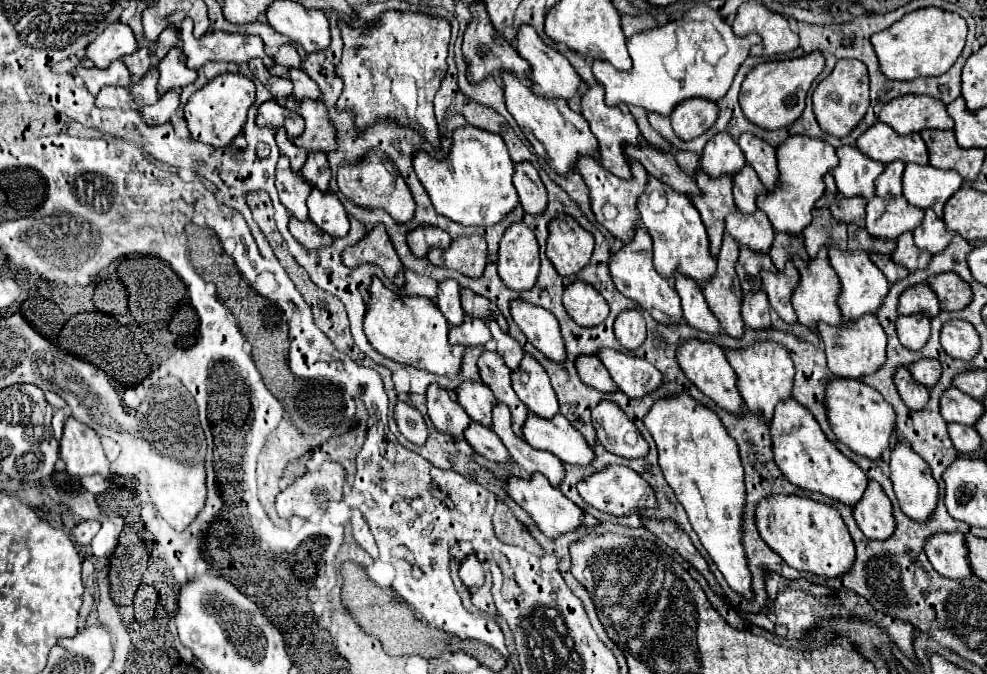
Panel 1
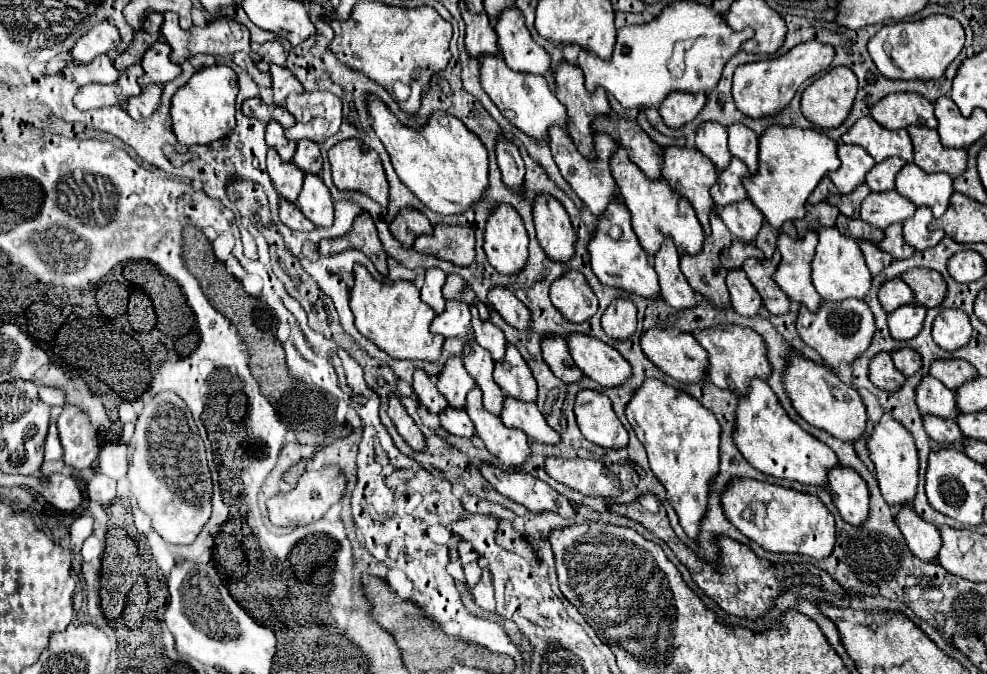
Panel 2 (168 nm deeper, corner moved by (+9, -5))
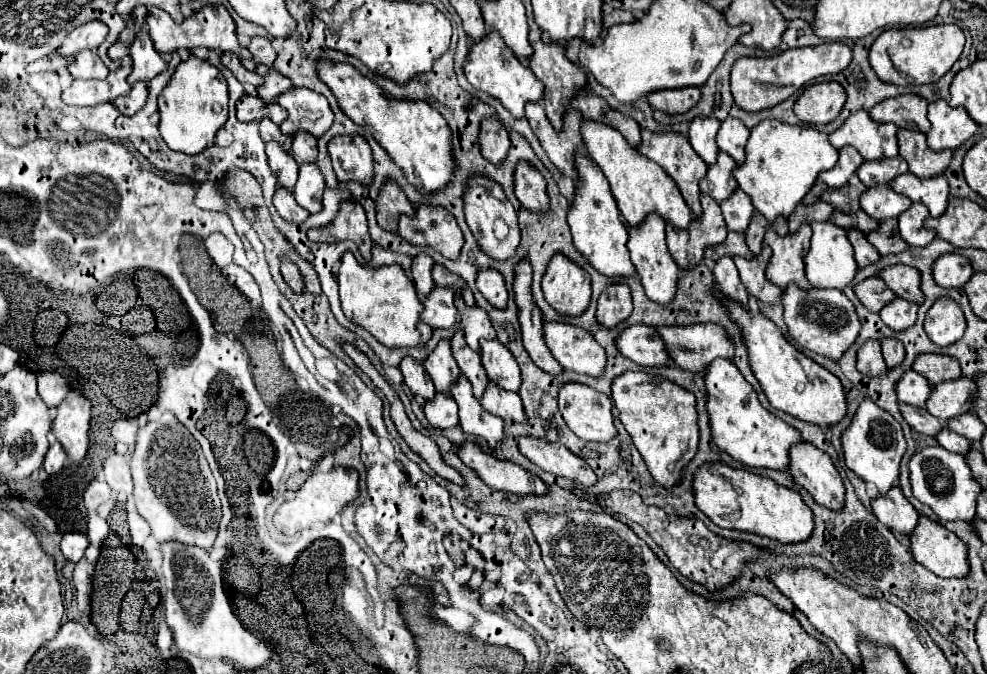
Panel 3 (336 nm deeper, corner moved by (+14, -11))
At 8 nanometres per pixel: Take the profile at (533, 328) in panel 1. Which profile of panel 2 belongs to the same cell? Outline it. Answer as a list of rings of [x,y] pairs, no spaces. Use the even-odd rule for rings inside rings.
[[[493,287],[489,291],[489,301],[493,305],[493,309],[497,309],[501,313],[501,317],[519,329],[527,329],[529,325],[529,315],[527,315],[527,307],[521,305],[521,301],[515,297],[515,293],[507,287]]]

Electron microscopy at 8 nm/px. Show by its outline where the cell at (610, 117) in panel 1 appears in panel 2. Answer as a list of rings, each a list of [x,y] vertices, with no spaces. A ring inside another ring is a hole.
[[[565,59],[553,69],[553,77],[555,77],[555,87],[557,87],[557,99],[565,105],[567,109],[567,131],[575,143],[575,147],[579,149],[579,153],[583,153],[585,157],[593,157],[593,131],[591,131],[591,121],[595,115],[603,115],[603,113],[611,113],[611,107],[609,107],[609,101],[607,101],[607,95],[605,95],[605,89],[595,89],[593,93],[585,89],[585,81],[583,81],[583,73],[577,65],[571,65],[567,63]]]

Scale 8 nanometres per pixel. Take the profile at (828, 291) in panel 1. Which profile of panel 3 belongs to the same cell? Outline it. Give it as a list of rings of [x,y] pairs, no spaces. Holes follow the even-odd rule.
[[[802,225],[796,233],[780,237],[772,229],[766,231],[764,243],[772,249],[772,259],[766,267],[766,279],[780,289],[794,283],[804,291],[810,289],[810,283],[804,275],[804,255],[810,247],[812,229],[810,225]]]

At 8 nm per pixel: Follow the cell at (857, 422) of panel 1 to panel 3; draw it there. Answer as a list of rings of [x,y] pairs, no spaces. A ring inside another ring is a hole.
[[[730,303],[728,307],[730,307],[732,319],[742,327],[752,371],[756,379],[760,381],[772,407],[800,421],[814,423],[822,429],[828,429],[846,417],[846,393],[836,375],[832,375],[828,369],[814,363],[804,353],[800,353],[796,347],[792,347],[770,319],[762,315],[752,317],[750,311],[746,309],[742,311],[738,303]]]

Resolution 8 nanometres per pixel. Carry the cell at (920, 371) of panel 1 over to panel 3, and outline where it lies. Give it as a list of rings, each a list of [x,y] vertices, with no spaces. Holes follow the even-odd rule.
[[[882,339],[880,345],[882,345],[882,355],[884,355],[884,361],[886,361],[888,369],[894,369],[904,361],[906,351],[904,351],[902,343],[898,343],[894,339]]]

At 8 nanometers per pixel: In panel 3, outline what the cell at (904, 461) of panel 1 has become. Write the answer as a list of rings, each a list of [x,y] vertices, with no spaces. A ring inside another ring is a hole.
[[[864,399],[858,407],[852,425],[842,435],[844,457],[848,469],[852,469],[864,481],[870,481],[878,487],[880,493],[890,491],[900,477],[900,461],[906,453],[906,439],[902,435],[902,427],[896,419],[892,419],[886,411],[882,411],[874,401]]]

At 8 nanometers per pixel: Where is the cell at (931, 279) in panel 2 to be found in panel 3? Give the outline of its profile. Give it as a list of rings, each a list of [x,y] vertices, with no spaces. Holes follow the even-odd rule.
[[[892,265],[880,271],[880,277],[886,285],[902,299],[910,299],[912,303],[922,305],[922,289],[920,289],[920,271],[908,265]]]

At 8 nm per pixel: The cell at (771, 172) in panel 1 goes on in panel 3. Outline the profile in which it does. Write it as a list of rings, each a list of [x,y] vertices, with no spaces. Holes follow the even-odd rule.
[[[726,119],[718,131],[716,143],[720,147],[720,151],[728,153],[738,165],[744,163],[746,159],[746,141],[748,141],[750,129],[738,121],[738,119]]]

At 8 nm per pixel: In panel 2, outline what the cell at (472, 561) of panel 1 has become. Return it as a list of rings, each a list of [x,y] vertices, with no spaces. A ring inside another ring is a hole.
[[[477,561],[465,565],[465,577],[467,577],[469,589],[473,589],[473,587],[479,583],[479,579],[481,579],[481,567],[477,565]]]

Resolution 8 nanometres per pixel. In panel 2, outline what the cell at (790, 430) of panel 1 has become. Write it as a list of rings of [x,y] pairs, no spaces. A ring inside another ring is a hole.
[[[755,379],[751,381],[747,397],[739,397],[735,407],[735,431],[733,441],[741,455],[761,473],[773,475],[777,479],[797,481],[805,485],[827,485],[827,469],[835,467],[839,461],[835,453],[819,439],[803,431],[795,421],[789,419],[785,409],[779,405],[771,387]]]

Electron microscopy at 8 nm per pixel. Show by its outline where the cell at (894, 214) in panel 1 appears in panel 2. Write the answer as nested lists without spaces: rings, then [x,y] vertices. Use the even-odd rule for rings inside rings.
[[[895,189],[885,193],[869,193],[861,203],[861,219],[873,227],[885,229],[891,223],[903,223],[911,213],[915,213],[915,205],[899,195]]]

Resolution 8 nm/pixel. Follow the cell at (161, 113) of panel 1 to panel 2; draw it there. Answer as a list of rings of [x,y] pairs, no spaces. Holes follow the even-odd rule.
[[[151,85],[151,87],[145,87],[141,91],[141,95],[137,97],[131,97],[131,101],[127,101],[127,113],[133,117],[133,119],[143,119],[143,117],[149,117],[157,107],[159,107],[159,97],[161,97],[161,91]]]

